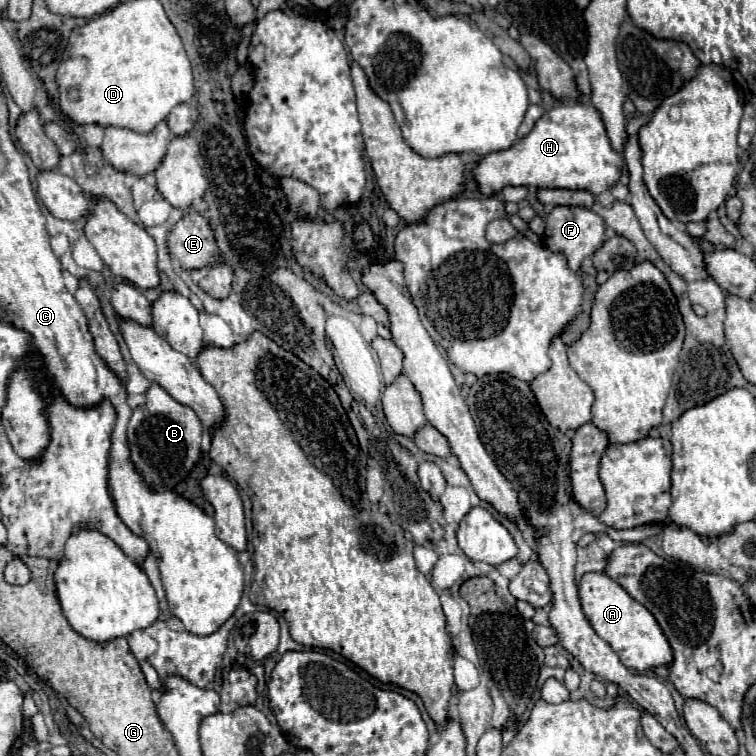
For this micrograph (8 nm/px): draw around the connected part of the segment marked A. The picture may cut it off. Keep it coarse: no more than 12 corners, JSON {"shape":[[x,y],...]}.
{"shape":[[603,572],[579,584],[583,612],[627,668],[673,662],[655,616]]}

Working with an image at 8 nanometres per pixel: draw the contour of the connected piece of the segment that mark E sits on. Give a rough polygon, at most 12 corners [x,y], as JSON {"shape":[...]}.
{"shape":[[189,210],[167,236],[185,270],[217,256],[215,230]]}

